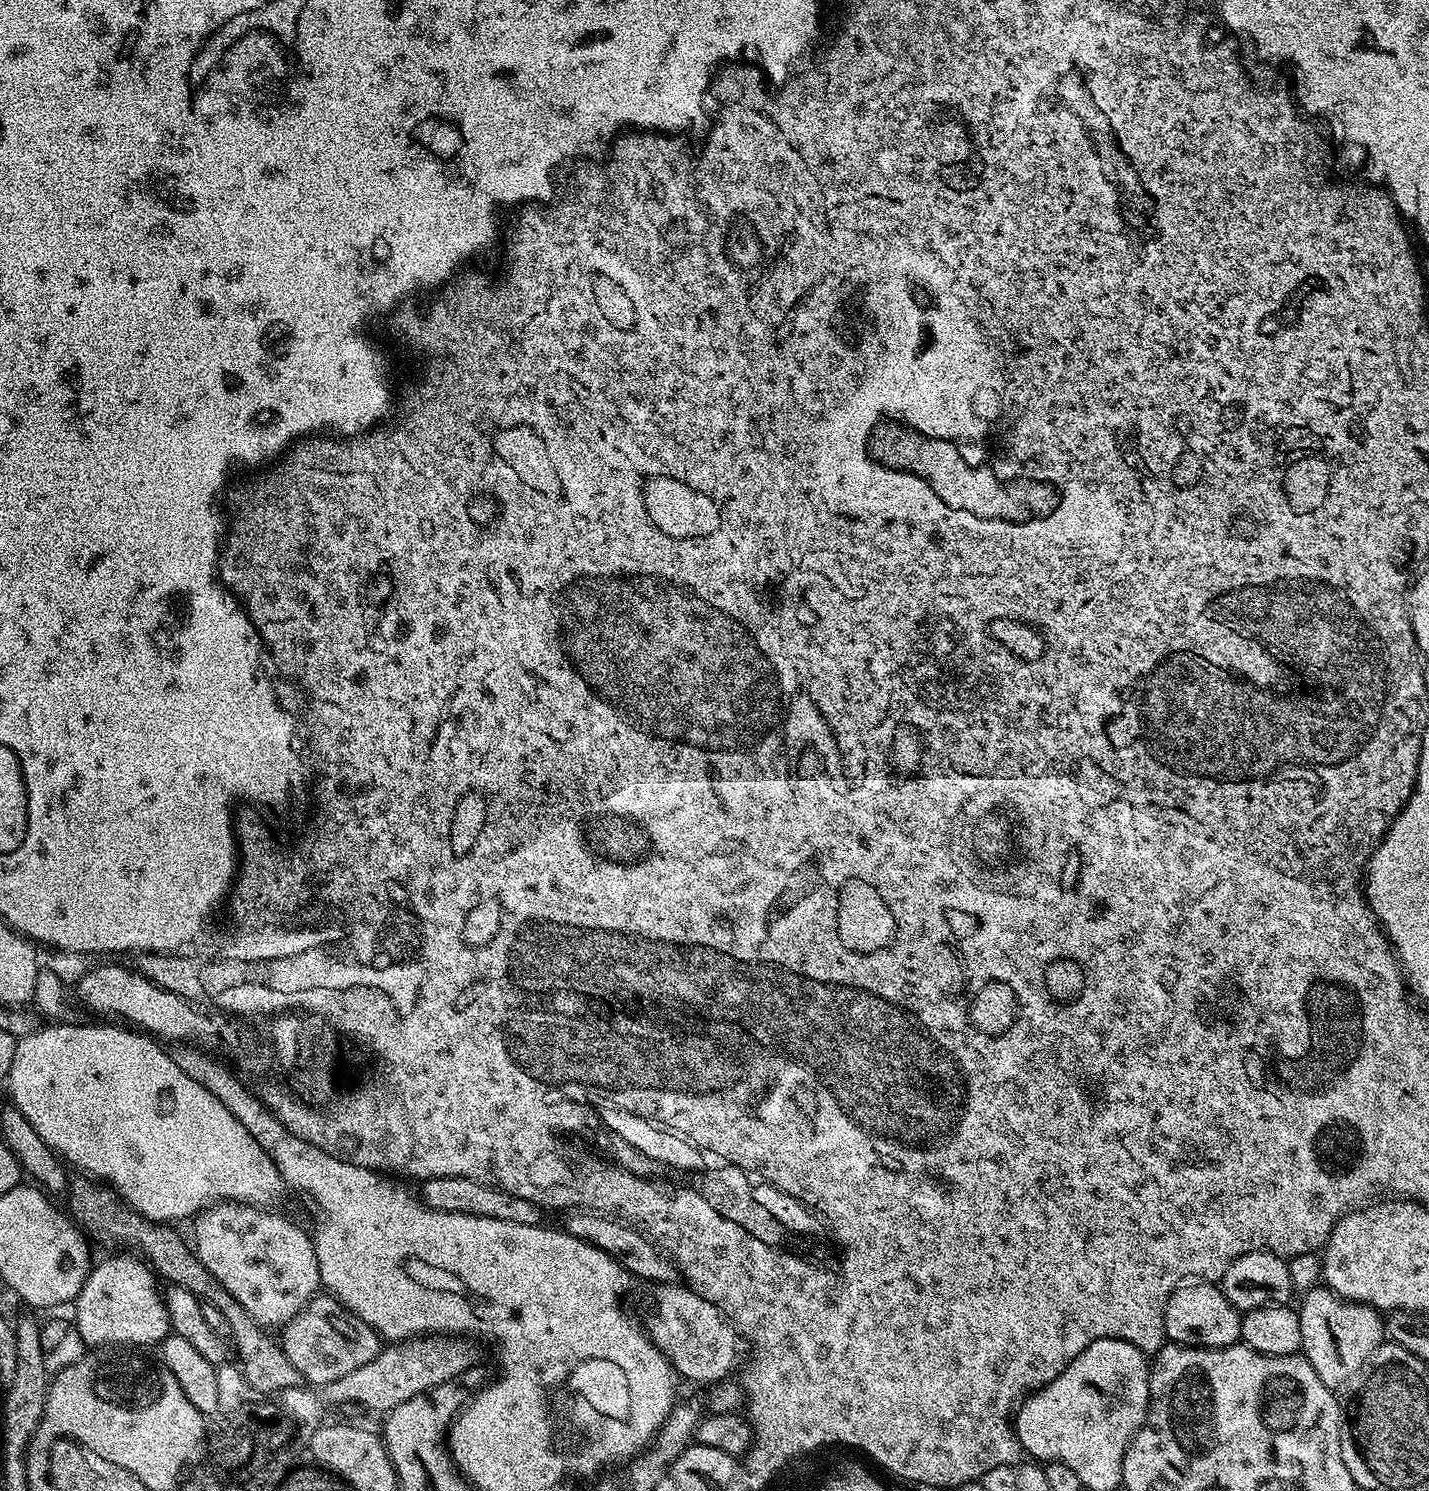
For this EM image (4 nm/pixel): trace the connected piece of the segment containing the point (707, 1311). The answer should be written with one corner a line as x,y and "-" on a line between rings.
681,1283
656,1284
654,1290
656,1301
653,1302
652,1309
645,1314
644,1320
642,1319
642,1327
656,1345
656,1349
672,1363
677,1377
684,1379
685,1376
686,1379
694,1380
703,1386
729,1379
736,1368
736,1359
740,1356
741,1337
736,1325
718,1310
718,1306
714,1306
709,1300

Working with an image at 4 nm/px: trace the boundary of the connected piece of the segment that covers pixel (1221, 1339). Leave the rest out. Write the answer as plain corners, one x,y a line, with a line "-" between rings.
1185,1282
1170,1294
1164,1311
1164,1334
1173,1344
1188,1344
1192,1348
1225,1348
1240,1340
1242,1313
1226,1298
1220,1287
1212,1282

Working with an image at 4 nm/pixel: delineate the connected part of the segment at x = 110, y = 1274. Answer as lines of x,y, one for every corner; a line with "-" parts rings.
112,1254
109,1260
104,1260
100,1265
93,1267
88,1273
86,1282
82,1286
82,1290
76,1295
74,1301
74,1309
76,1308
76,1324
74,1320
74,1328
80,1331
80,1336
88,1344
120,1344
116,1346
140,1346
136,1344
152,1344
152,1346
159,1345
160,1341
164,1339
165,1336
169,1335
170,1325
168,1323
168,1312
164,1308
164,1298
161,1289
156,1289
156,1284
158,1285
157,1277
154,1275
151,1268
148,1267
147,1263
143,1259
137,1258
132,1254

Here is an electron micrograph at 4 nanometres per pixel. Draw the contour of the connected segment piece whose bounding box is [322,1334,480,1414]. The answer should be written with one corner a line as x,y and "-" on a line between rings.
425,1334
410,1340
389,1343
366,1366
350,1370
346,1378
323,1385
322,1392
333,1406
358,1404
369,1413
393,1412
402,1402
414,1398
414,1394
428,1392
440,1384
447,1384
463,1377
477,1363
480,1352
468,1338
456,1334

